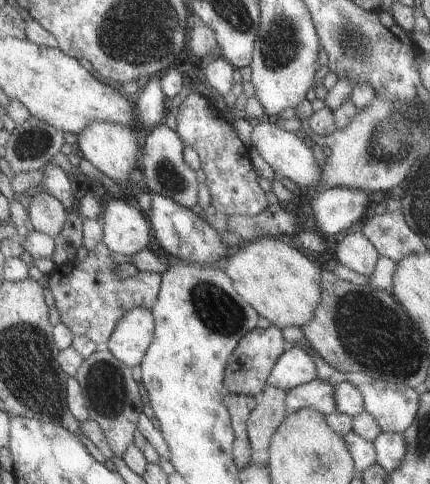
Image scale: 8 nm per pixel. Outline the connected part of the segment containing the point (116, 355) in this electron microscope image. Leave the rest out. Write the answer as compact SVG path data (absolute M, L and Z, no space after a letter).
M149 309L128 310L114 326L106 342L106 350L112 354L112 358L128 368L138 365L152 341L152 326Z

